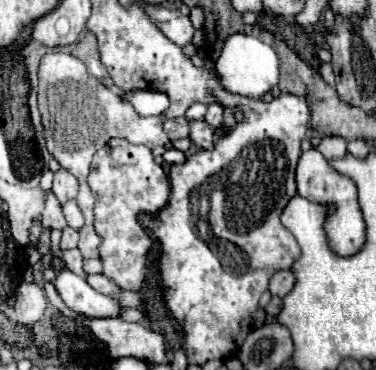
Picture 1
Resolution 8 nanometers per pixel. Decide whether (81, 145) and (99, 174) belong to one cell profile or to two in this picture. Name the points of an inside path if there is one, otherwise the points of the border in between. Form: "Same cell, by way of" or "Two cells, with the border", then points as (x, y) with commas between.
Two cells, with the border (95, 229), (95, 216), (93, 213), (95, 196), (87, 185), (87, 177), (94, 154), (111, 139), (124, 139), (132, 144), (146, 146)

